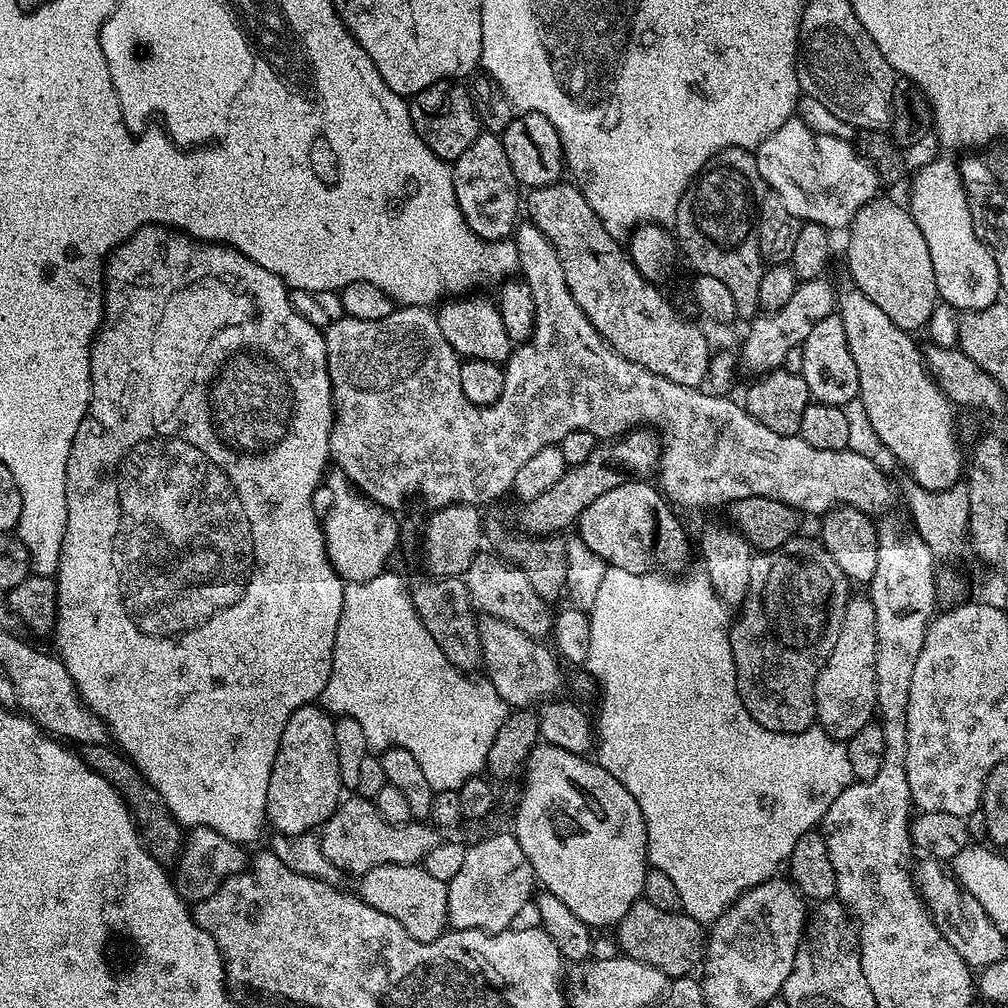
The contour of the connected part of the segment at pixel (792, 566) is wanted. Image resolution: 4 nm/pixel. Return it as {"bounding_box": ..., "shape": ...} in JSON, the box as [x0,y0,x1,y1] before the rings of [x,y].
{"bounding_box":[728,538,850,732],"shape":[[[793,538],[787,540],[781,548],[775,548],[769,552],[756,552],[753,555],[750,562],[750,584],[746,590],[744,603],[738,609],[740,617],[737,620],[735,617],[728,634],[730,638],[730,650],[732,651],[734,666],[736,667],[736,685],[740,691],[742,702],[746,706],[746,710],[758,723],[766,726],[766,730],[774,730],[775,732],[804,732],[807,728],[811,728],[817,723],[816,679],[826,662],[826,658],[830,654],[830,650],[834,646],[836,631],[840,629],[840,619],[844,616],[844,604],[848,601],[850,595],[850,589],[848,589],[850,587],[849,581],[842,574],[840,567],[834,562],[834,558],[830,558],[830,554],[824,549],[824,545],[820,543],[819,539],[800,539]]]}

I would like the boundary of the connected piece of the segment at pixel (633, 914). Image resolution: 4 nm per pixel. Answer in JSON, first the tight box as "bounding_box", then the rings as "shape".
{"bounding_box":[615,898,706,978],"shape":[[[641,898],[635,900],[626,914],[615,925],[619,951],[638,962],[646,962],[662,970],[669,978],[689,975],[692,967],[701,963],[706,943],[705,929],[694,918],[684,915],[683,911],[667,912]]]}

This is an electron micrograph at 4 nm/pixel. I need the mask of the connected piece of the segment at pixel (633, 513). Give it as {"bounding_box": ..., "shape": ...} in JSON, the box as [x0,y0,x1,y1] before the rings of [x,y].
{"bounding_box":[578,478,688,572],"shape":[[[644,478],[606,490],[586,510],[578,521],[578,537],[601,557],[605,564],[631,572],[672,570],[679,560],[688,556],[688,536],[675,516],[673,505],[655,483]]]}

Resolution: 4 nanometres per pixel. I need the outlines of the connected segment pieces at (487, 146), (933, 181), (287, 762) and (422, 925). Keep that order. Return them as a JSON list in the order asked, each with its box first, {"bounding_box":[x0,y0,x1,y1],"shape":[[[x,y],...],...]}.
[{"bounding_box":[452,131,522,240],"shape":[[[481,131],[479,136],[462,150],[462,154],[452,164],[452,181],[454,194],[458,198],[458,206],[462,210],[464,220],[483,240],[506,240],[515,233],[518,217],[522,212],[522,185],[514,178],[514,170],[510,170],[510,158],[506,158],[504,141],[497,133]]]},{"bounding_box":[910,160,1001,312],"shape":[[[932,160],[912,180],[910,211],[934,262],[936,295],[952,308],[977,312],[1001,299],[995,255],[976,237],[972,225],[973,205],[964,193],[957,161]]]},{"bounding_box":[266,703,342,836],"shape":[[[315,703],[302,706],[290,714],[286,730],[282,730],[282,742],[274,758],[270,786],[266,790],[267,823],[271,827],[273,824],[277,833],[286,836],[311,833],[336,813],[342,800],[342,785],[332,737],[333,723],[333,717]]]},{"bounding_box":[359,864,449,942],"shape":[[[383,864],[374,866],[359,877],[359,899],[365,904],[390,914],[418,942],[430,942],[443,936],[449,927],[448,886],[434,874],[430,874],[420,864]]]}]

